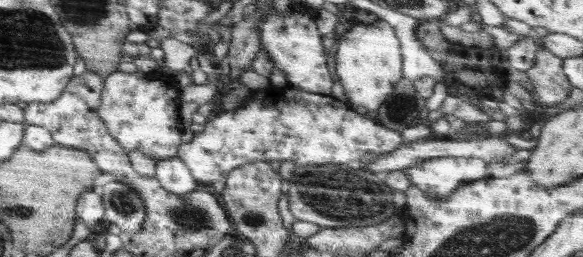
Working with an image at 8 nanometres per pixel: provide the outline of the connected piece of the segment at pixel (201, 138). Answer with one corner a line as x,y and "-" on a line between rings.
284,84
282,87
268,85
264,89
252,90
251,98
236,110
216,110
207,119
202,132
194,134
190,142
181,143
177,157
186,164
200,184
211,186
218,180
224,180
230,171
256,161
269,163
273,160
290,160
294,162
295,168
330,163
356,165
367,159
390,154
403,144
401,133
377,123
372,115
360,115
331,95
318,95

